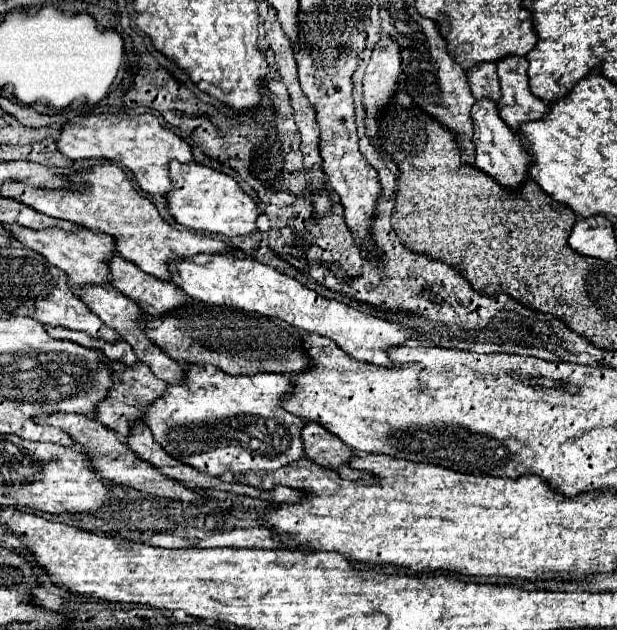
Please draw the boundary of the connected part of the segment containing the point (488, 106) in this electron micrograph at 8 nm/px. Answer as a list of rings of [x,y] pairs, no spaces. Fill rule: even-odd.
[[[477,99],[471,107],[471,119],[473,119],[473,145],[475,145],[475,165],[493,175],[501,185],[515,187],[519,181],[523,183],[529,167],[529,155],[513,129],[505,125],[505,121],[499,117],[497,103],[493,99]]]

